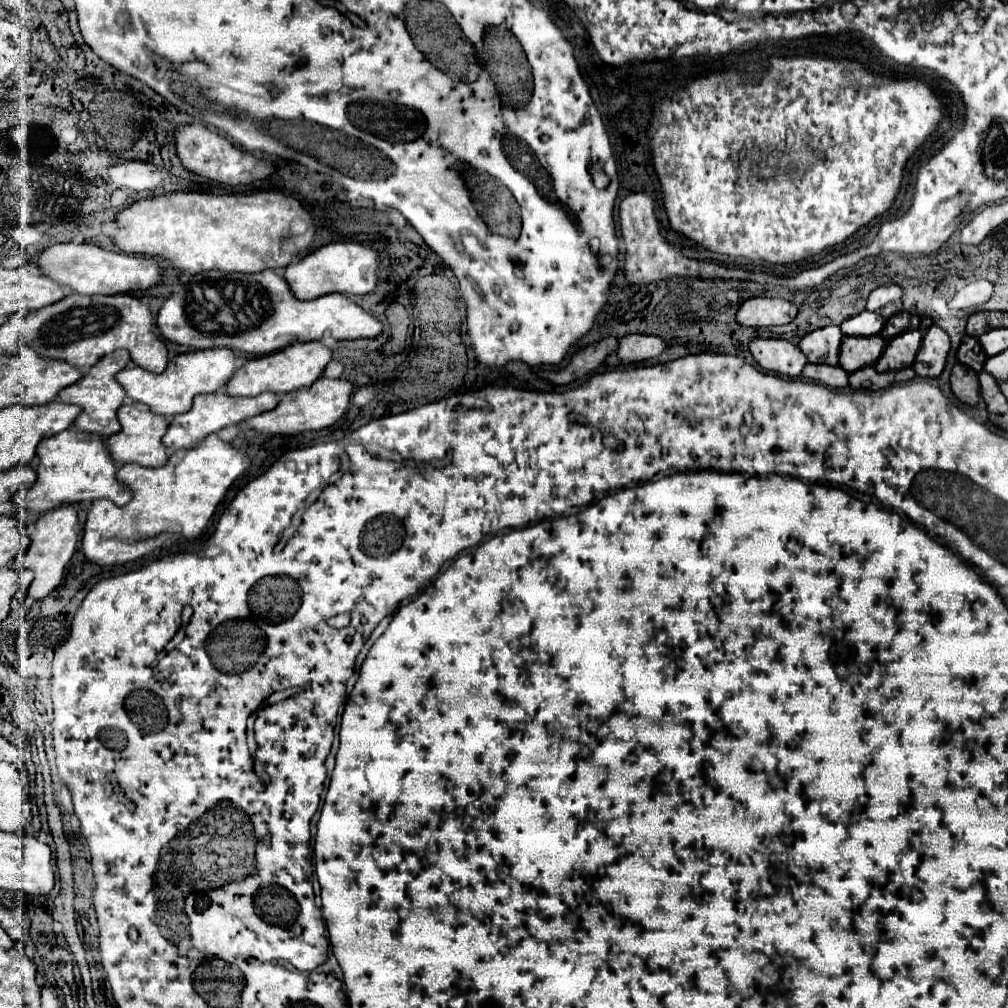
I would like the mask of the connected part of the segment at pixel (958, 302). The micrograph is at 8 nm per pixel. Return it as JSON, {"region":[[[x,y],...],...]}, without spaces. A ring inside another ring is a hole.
{"region":[[[979,279],[969,283],[967,287],[963,287],[949,303],[949,307],[953,309],[973,309],[983,305],[985,301],[989,301],[993,293],[993,285],[987,279]]]}

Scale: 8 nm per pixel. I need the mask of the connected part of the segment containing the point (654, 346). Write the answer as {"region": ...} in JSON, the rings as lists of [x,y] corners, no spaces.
{"region":[[[627,335],[619,341],[617,357],[625,363],[639,363],[651,357],[661,355],[667,349],[667,343],[651,335]]]}

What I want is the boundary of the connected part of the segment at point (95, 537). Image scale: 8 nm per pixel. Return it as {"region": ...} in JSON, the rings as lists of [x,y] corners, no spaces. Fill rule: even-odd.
{"region":[[[213,433],[207,435],[199,447],[173,453],[163,467],[143,467],[135,463],[123,465],[117,471],[117,477],[133,491],[133,499],[123,507],[117,507],[107,499],[93,501],[83,535],[85,559],[97,565],[125,565],[149,555],[149,547],[139,547],[139,541],[165,535],[171,541],[181,537],[189,541],[197,539],[205,531],[227,489],[251,467],[251,463],[253,461],[245,449],[235,447]]]}

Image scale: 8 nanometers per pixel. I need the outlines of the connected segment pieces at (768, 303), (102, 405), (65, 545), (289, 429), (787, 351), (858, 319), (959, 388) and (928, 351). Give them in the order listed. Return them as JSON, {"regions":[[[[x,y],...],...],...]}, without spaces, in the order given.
{"regions":[[[[753,297],[741,305],[737,321],[747,327],[769,327],[789,323],[795,319],[795,313],[799,313],[799,307],[787,299]]],[[[117,349],[117,351],[109,353],[109,355],[105,355],[97,365],[93,365],[81,381],[73,383],[71,387],[65,387],[65,389],[59,393],[59,399],[61,399],[63,403],[73,403],[73,405],[79,405],[79,407],[83,409],[83,413],[75,419],[75,425],[77,425],[79,429],[83,429],[83,431],[87,431],[87,433],[97,433],[97,435],[103,435],[103,437],[111,437],[111,435],[115,435],[115,433],[121,429],[119,421],[117,421],[117,411],[119,411],[119,407],[125,403],[127,393],[125,393],[125,389],[117,383],[115,375],[117,375],[121,369],[129,367],[129,365],[131,365],[131,355],[129,355],[129,351]]],[[[69,505],[69,507],[47,511],[45,515],[39,517],[35,527],[31,529],[31,547],[25,551],[25,555],[19,553],[15,559],[17,569],[25,569],[25,571],[31,569],[35,573],[35,579],[27,591],[29,597],[43,599],[61,583],[65,575],[65,567],[77,549],[77,523],[79,523],[77,509]]],[[[319,377],[311,387],[301,387],[281,397],[279,405],[273,411],[265,411],[257,417],[247,419],[249,427],[257,433],[279,433],[279,435],[295,435],[303,431],[319,431],[335,425],[349,409],[353,395],[353,383],[347,379],[329,379]]],[[[755,339],[751,341],[749,349],[763,369],[775,371],[779,375],[799,377],[807,365],[803,351],[783,339]]],[[[861,311],[859,315],[847,319],[841,325],[841,331],[845,335],[877,335],[883,329],[883,319],[879,313],[871,313],[871,311]]],[[[957,363],[951,373],[951,389],[961,403],[975,405],[979,401],[977,373],[971,371],[971,367],[963,367],[961,363]]],[[[931,327],[923,337],[919,355],[913,363],[915,373],[921,377],[939,377],[945,367],[949,347],[951,347],[949,335],[941,327]]]]}

